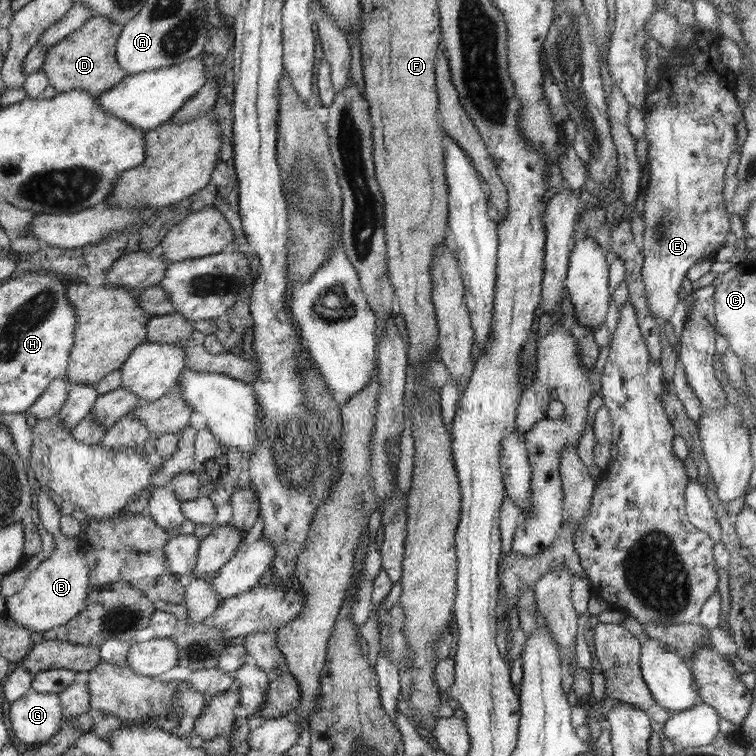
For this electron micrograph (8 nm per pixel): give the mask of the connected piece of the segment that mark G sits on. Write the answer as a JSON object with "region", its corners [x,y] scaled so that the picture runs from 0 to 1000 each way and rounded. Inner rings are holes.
{"region":[[[40,911],[11,937],[20,984],[45,989],[63,981],[81,967],[86,952],[78,917],[54,917]]]}

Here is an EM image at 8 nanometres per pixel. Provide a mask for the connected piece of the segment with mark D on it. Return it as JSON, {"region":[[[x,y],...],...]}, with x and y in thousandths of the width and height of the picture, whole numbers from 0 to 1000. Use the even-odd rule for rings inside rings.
{"region":[[[122,21],[93,48],[69,60],[53,90],[65,102],[66,112],[77,123],[106,118],[123,127],[148,119],[168,99],[153,75],[155,53],[161,36],[161,32],[146,26],[143,21]]]}

